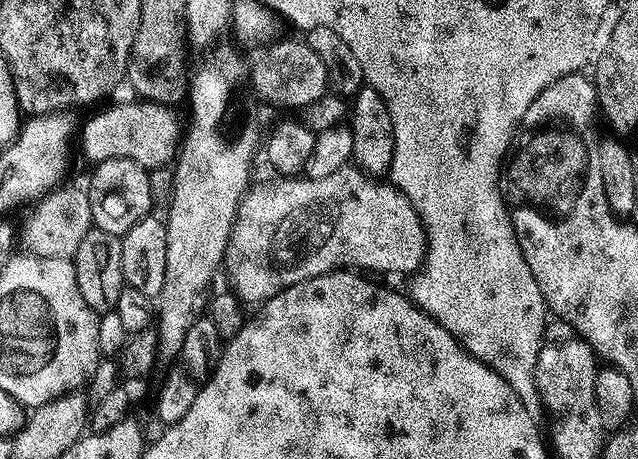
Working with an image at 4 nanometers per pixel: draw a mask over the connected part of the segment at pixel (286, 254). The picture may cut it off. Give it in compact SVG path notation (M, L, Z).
M352 163L343 165L334 171L334 175L324 178L304 175L272 180L276 181L253 184L241 197L228 236L228 250L224 252L222 269L228 272L231 292L241 302L263 303L286 291L286 287L294 287L294 283L337 271L373 269L376 273L410 275L423 262L426 252L424 224L420 222L410 199L406 199L395 185L369 177Z

